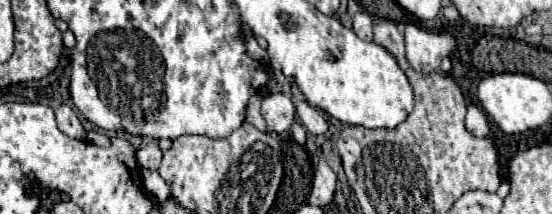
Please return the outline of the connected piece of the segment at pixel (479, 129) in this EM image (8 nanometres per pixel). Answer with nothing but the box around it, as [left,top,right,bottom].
[466,105,490,137]

